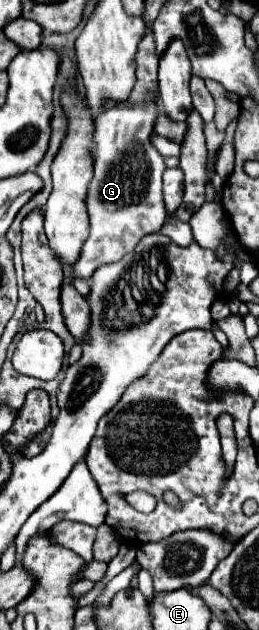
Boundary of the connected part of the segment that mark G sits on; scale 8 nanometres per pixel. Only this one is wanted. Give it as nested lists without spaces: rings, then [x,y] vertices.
[[[149,100],[139,106],[107,108],[95,116],[95,176],[87,194],[91,230],[75,262],[73,278],[91,278],[99,266],[117,262],[123,254],[131,252],[143,236],[159,232],[165,224],[167,210],[161,192],[165,164],[163,156],[149,142],[157,114],[157,102]]]

